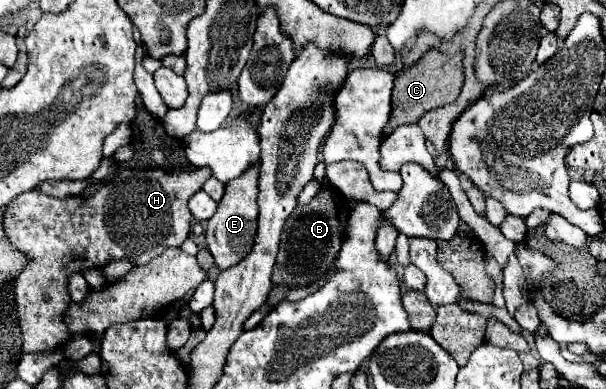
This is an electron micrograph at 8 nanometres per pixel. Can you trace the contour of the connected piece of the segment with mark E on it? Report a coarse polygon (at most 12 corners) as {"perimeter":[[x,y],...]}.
{"perimeter":[[258,165],[226,183],[206,223],[222,271],[244,259],[258,227]]}

